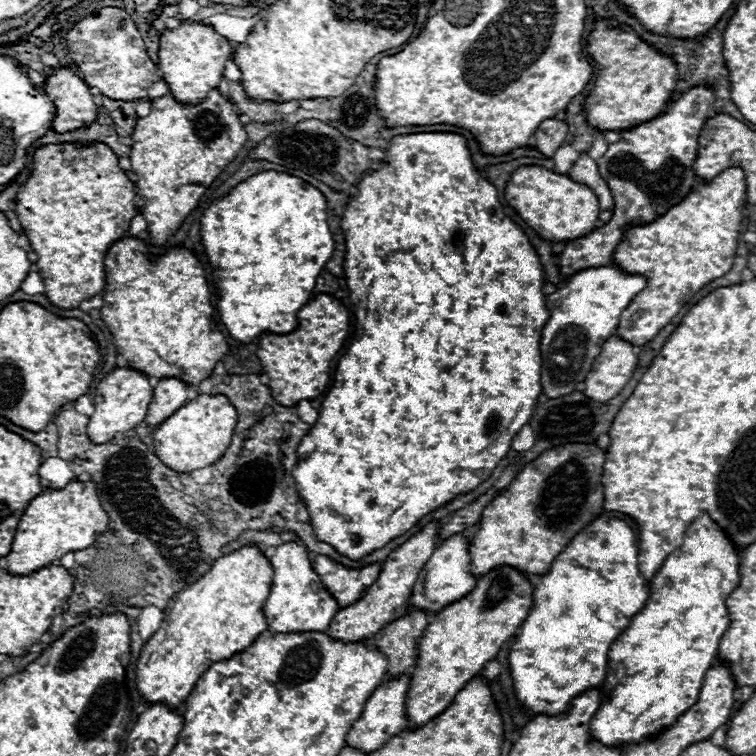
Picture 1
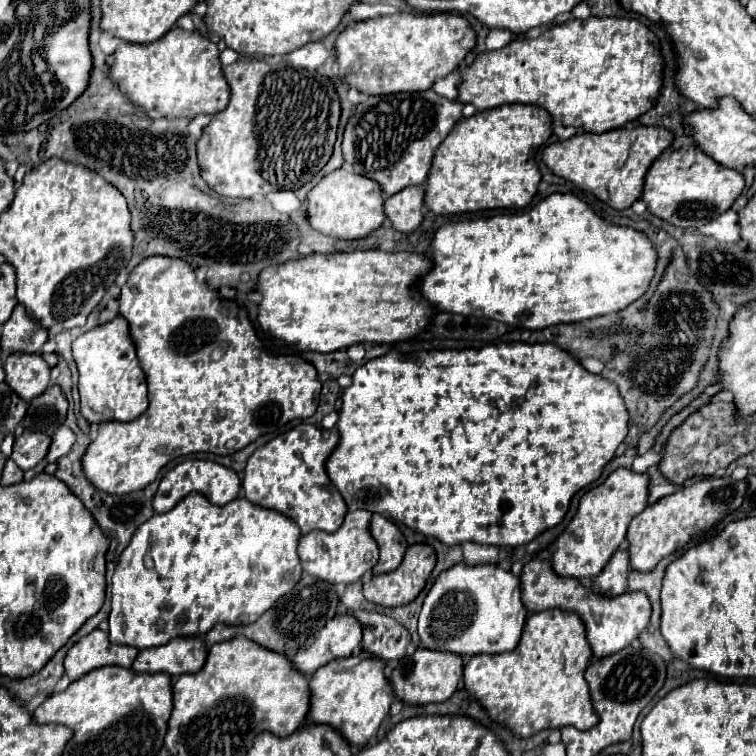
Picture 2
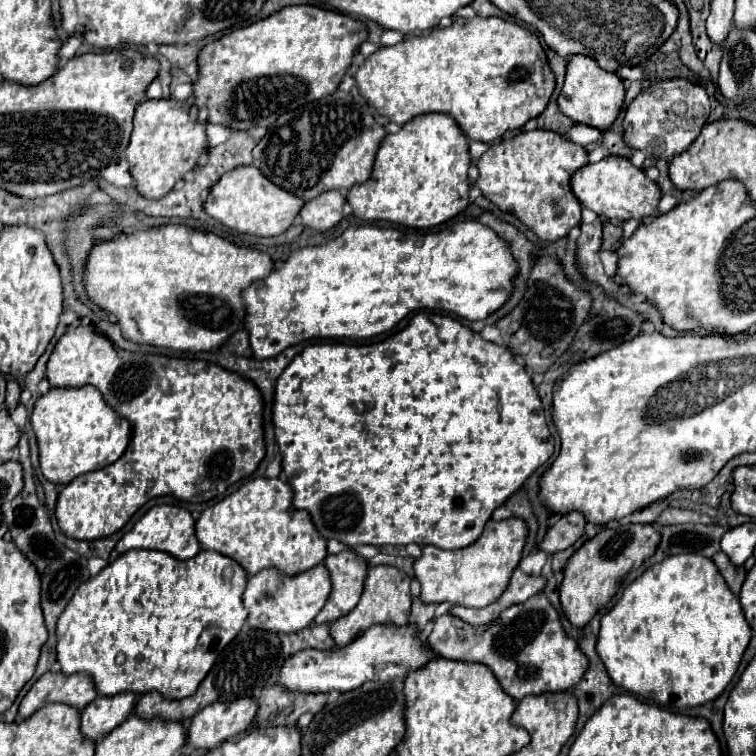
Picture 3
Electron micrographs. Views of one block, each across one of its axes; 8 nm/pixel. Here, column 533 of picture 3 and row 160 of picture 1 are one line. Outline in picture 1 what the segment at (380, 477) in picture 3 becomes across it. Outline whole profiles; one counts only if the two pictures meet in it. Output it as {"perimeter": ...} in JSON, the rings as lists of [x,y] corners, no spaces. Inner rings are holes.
{"perimeter":[[[420,132],[420,134],[402,134],[402,136],[396,136],[388,142],[388,148],[386,148],[386,158],[384,162],[380,164],[380,168],[376,170],[370,170],[368,174],[362,176],[362,180],[358,182],[356,186],[358,194],[346,204],[344,212],[342,212],[342,232],[346,236],[346,256],[344,256],[344,274],[346,274],[346,282],[348,282],[348,290],[350,290],[350,300],[352,300],[352,306],[354,306],[354,316],[356,316],[356,324],[354,324],[354,336],[346,348],[346,352],[342,354],[342,358],[338,360],[338,366],[336,366],[336,372],[334,372],[334,384],[330,386],[324,402],[322,402],[322,408],[320,408],[320,416],[318,416],[318,422],[310,428],[310,432],[302,438],[300,446],[298,446],[298,464],[294,468],[294,480],[298,484],[298,494],[300,498],[308,504],[308,514],[310,514],[310,524],[314,526],[314,532],[318,536],[318,540],[322,542],[328,542],[332,544],[340,554],[352,558],[352,560],[360,560],[362,556],[370,554],[372,550],[378,550],[382,548],[386,542],[390,542],[392,538],[404,534],[406,530],[410,530],[422,516],[430,514],[434,508],[446,504],[450,498],[454,498],[456,494],[466,494],[468,490],[474,490],[480,482],[484,482],[488,476],[474,476],[476,472],[480,474],[482,470],[494,470],[496,464],[508,454],[510,450],[510,444],[512,444],[512,438],[520,432],[520,428],[524,424],[530,422],[532,418],[532,408],[534,404],[538,402],[538,396],[542,392],[542,386],[540,386],[540,370],[542,370],[542,356],[540,356],[540,334],[542,334],[542,328],[544,328],[544,322],[550,318],[548,314],[548,308],[546,308],[546,296],[542,292],[542,286],[544,286],[544,268],[540,264],[540,256],[538,252],[534,250],[534,246],[530,244],[528,236],[524,234],[524,230],[510,218],[504,214],[504,208],[498,200],[498,190],[494,184],[490,184],[486,178],[482,178],[478,174],[478,168],[474,166],[472,162],[472,154],[468,150],[468,140],[462,136],[462,134],[454,134],[454,132]]]}

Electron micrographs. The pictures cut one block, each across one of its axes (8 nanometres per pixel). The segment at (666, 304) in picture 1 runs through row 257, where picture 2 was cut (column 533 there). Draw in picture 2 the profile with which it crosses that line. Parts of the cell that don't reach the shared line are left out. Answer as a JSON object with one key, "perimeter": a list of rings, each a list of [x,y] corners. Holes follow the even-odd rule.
{"perimeter":[[[544,610],[526,618],[522,638],[512,652],[504,652],[500,656],[472,656],[464,666],[464,690],[480,702],[490,720],[508,726],[520,738],[528,738],[546,728],[562,726],[588,730],[598,722],[598,716],[590,704],[588,682],[584,680],[584,670],[590,664],[590,658],[592,650],[588,646],[582,620],[576,614]]]}

